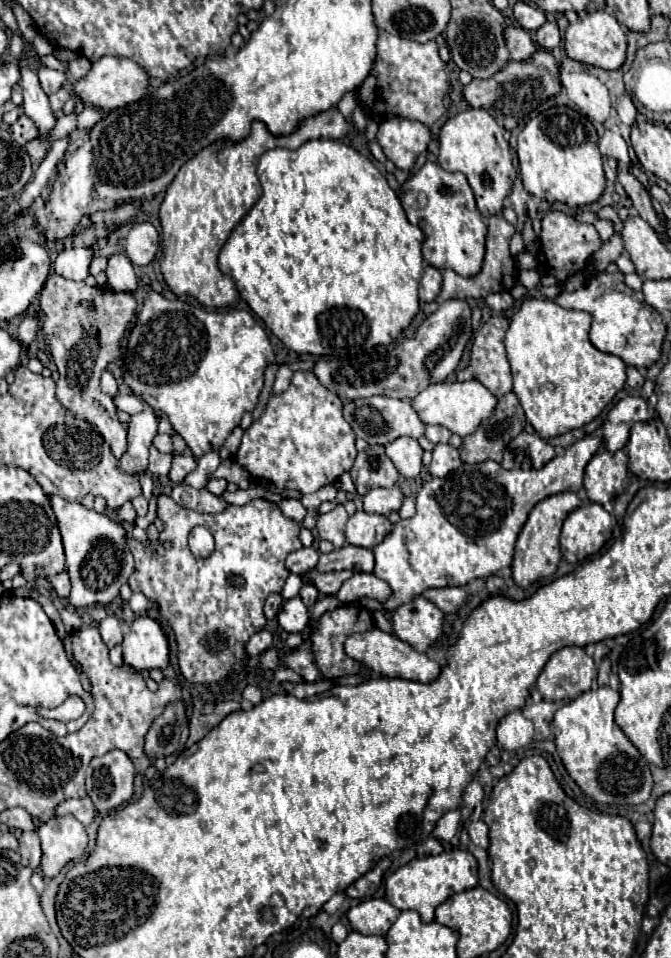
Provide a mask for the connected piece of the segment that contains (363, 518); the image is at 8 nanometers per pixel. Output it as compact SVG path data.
M356 511L346 523L346 541L356 547L374 549L378 541L382 543L390 531L392 523L388 521L388 517L378 513Z

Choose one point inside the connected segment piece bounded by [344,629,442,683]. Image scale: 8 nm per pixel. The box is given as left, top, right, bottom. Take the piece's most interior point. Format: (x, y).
(385, 654)

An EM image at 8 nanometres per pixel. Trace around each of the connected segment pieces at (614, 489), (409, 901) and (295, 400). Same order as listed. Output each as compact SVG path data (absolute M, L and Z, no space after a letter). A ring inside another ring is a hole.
M598 451L586 465L584 489L590 501L606 505L624 489L628 477L628 457L624 451Z
M452 849L452 851L444 851L436 857L412 859L404 867L396 869L386 879L386 899L394 907L398 907L400 911L404 911L404 909L418 911L422 921L430 923L434 919L434 911L440 903L444 903L450 895L472 889L476 885L478 885L478 861L476 861L476 857L468 851Z
M296 371L290 381L290 387L280 395L272 393L260 419L254 421L248 431L244 431L236 461L250 473L254 481L268 481L274 483L278 489L296 489L306 495L318 491L320 487L336 483L340 475L350 471L356 457L354 439L356 435L352 427L342 415L340 397L328 391L312 371Z

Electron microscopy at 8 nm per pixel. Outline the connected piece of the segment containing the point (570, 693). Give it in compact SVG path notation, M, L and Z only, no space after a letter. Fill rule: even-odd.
M562 647L556 651L542 673L536 687L548 701L568 701L588 691L596 677L596 665L582 647Z

